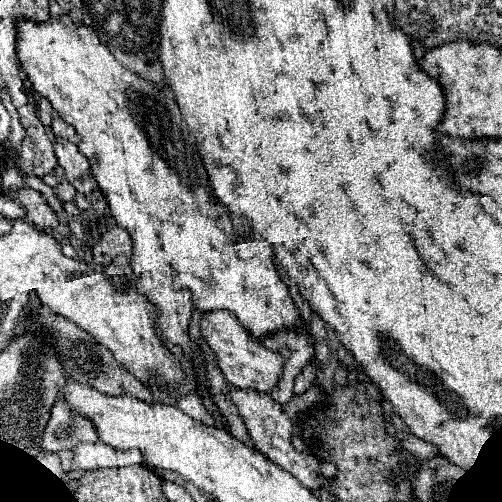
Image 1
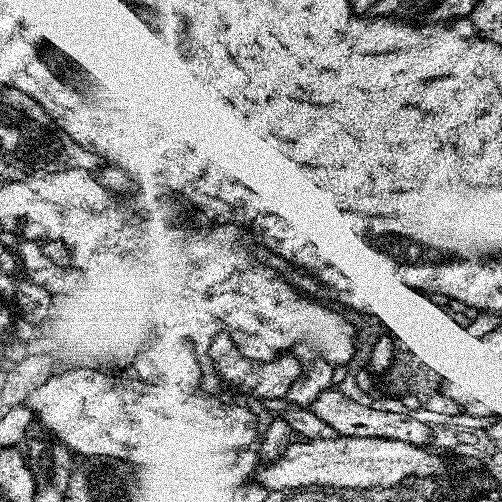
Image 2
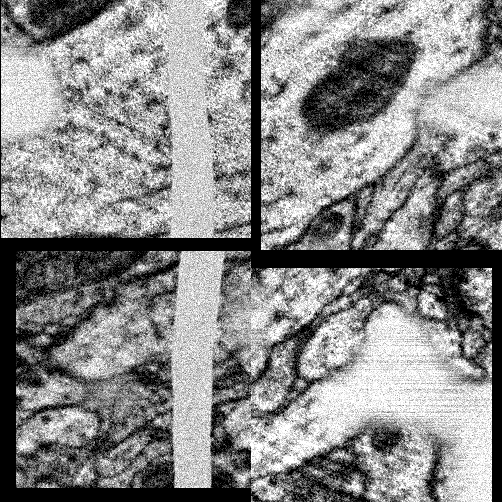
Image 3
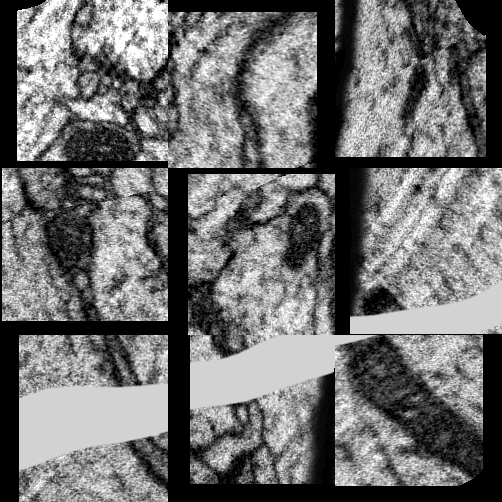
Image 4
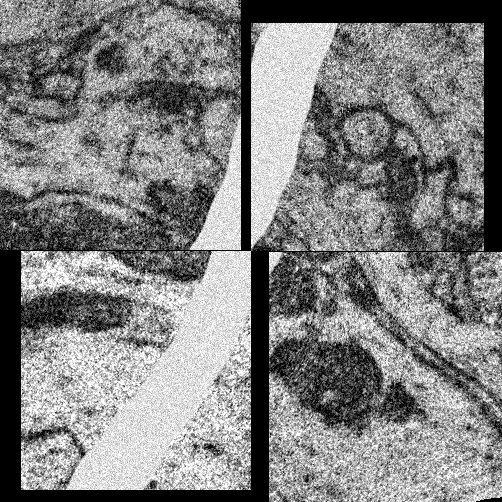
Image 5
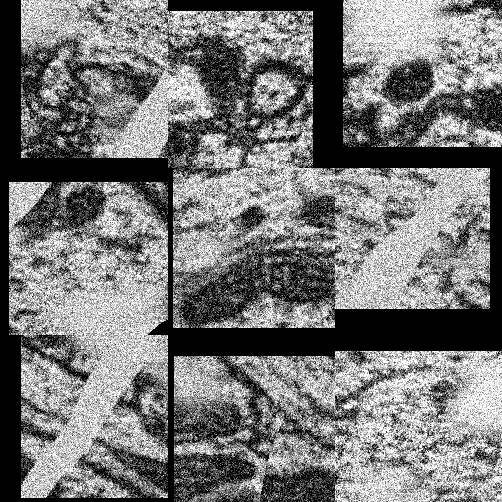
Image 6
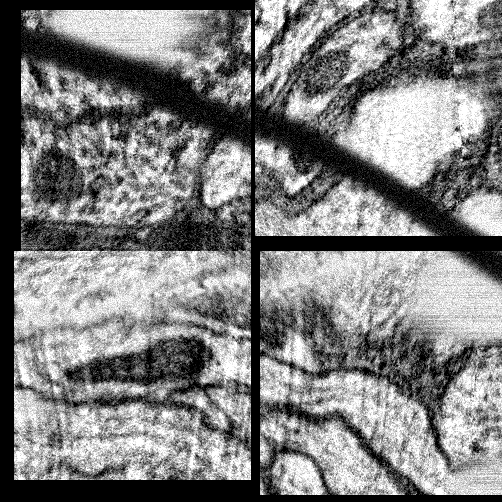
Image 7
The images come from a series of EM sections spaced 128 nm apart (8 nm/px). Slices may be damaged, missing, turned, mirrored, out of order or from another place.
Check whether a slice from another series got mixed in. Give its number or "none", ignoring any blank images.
7

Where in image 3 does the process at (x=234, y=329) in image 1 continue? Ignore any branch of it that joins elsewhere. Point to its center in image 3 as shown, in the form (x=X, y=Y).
(x=268, y=393)

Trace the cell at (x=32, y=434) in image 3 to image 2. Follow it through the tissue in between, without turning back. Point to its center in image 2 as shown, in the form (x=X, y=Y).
(x=353, y=420)

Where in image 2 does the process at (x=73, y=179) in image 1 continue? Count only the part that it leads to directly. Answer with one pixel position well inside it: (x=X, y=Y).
(x=58, y=280)

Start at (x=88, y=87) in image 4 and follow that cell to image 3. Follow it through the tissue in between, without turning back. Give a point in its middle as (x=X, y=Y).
(x=471, y=342)

